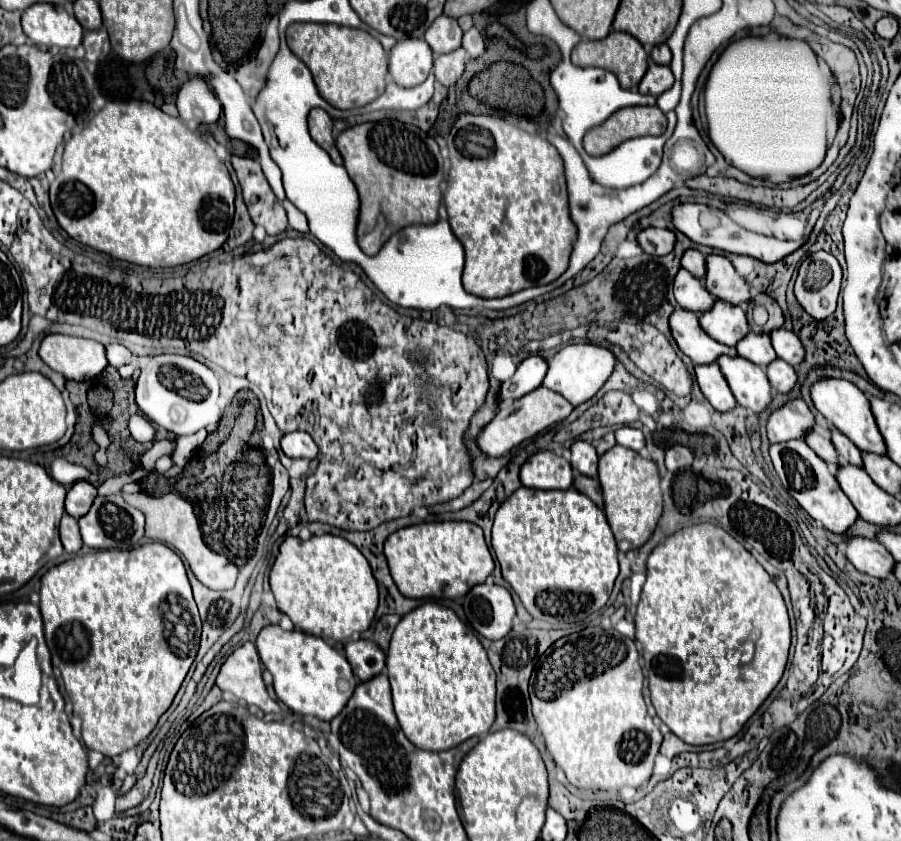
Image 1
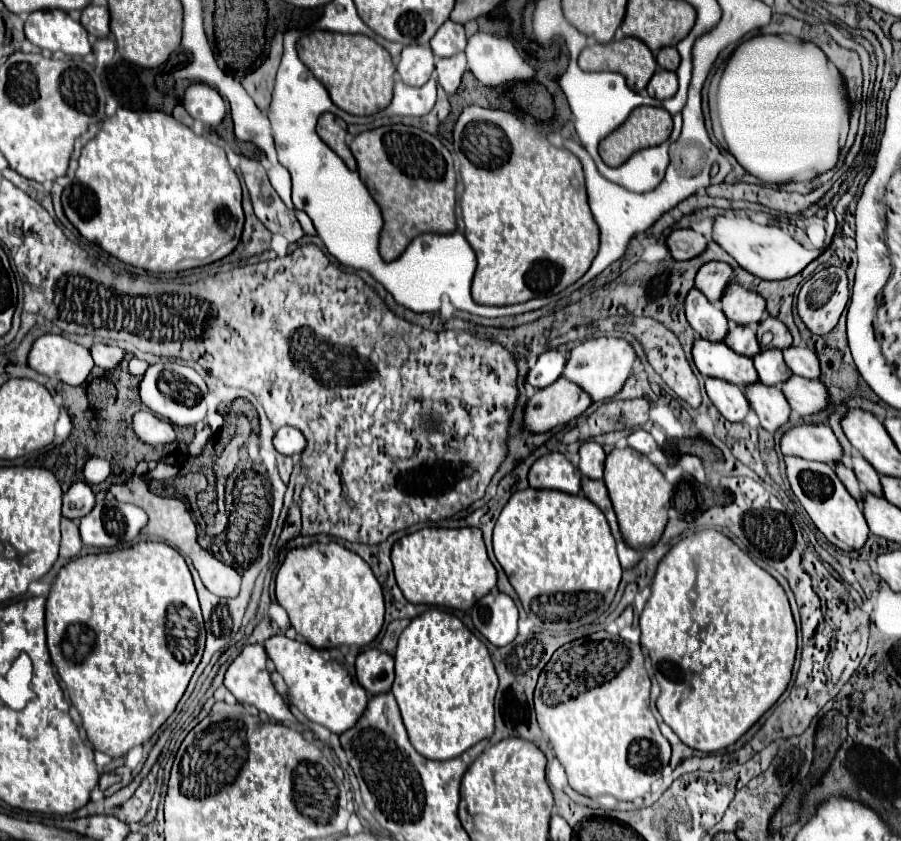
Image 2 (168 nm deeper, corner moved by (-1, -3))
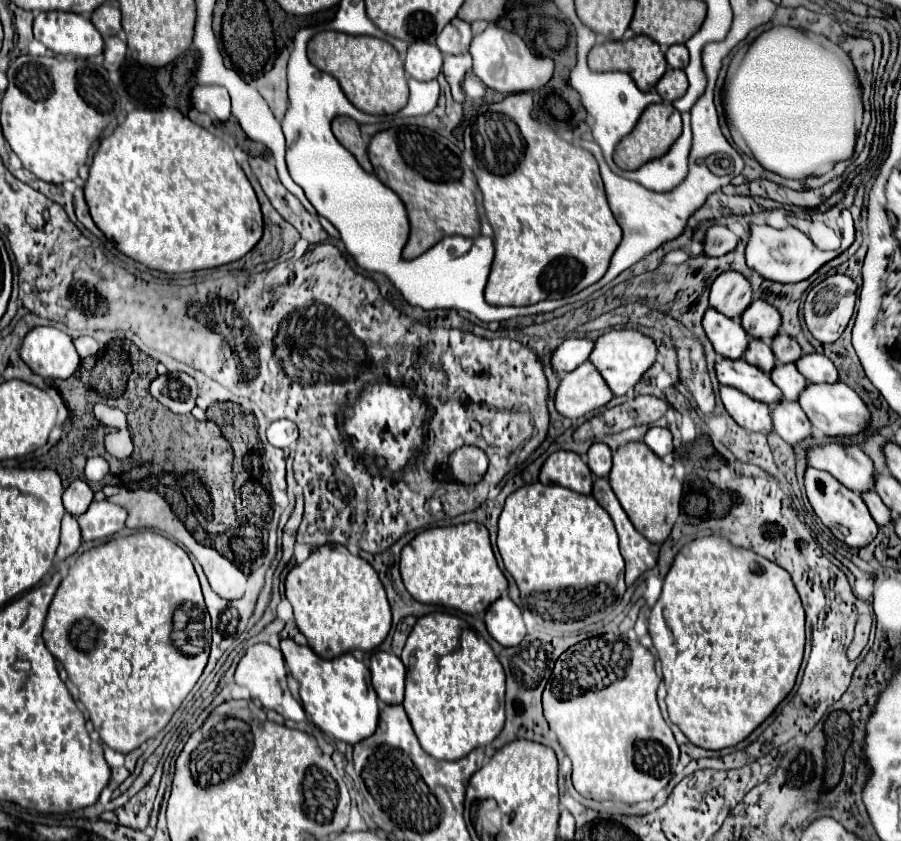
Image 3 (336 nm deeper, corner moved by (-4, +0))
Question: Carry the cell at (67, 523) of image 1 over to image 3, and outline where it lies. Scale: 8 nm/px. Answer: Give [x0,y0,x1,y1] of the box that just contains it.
[58,513,82,559]

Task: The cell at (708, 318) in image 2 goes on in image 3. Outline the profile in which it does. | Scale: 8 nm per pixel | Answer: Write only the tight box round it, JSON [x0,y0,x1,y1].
[702,307,748,357]

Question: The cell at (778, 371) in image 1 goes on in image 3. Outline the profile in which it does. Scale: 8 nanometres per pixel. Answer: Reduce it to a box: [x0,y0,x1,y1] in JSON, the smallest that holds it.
[800,383,870,437]

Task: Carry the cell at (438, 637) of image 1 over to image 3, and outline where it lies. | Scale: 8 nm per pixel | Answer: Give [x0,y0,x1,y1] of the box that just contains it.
[400,611,504,761]

